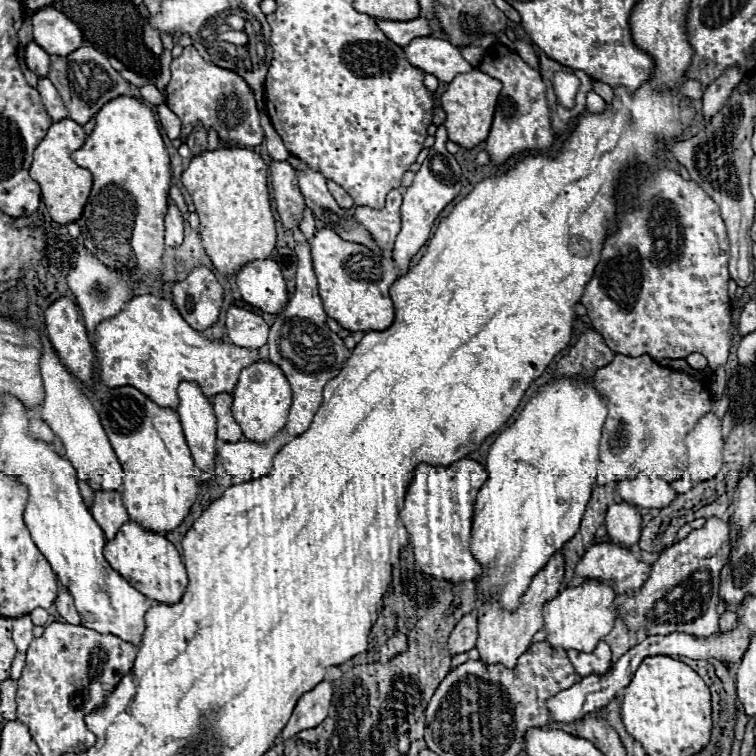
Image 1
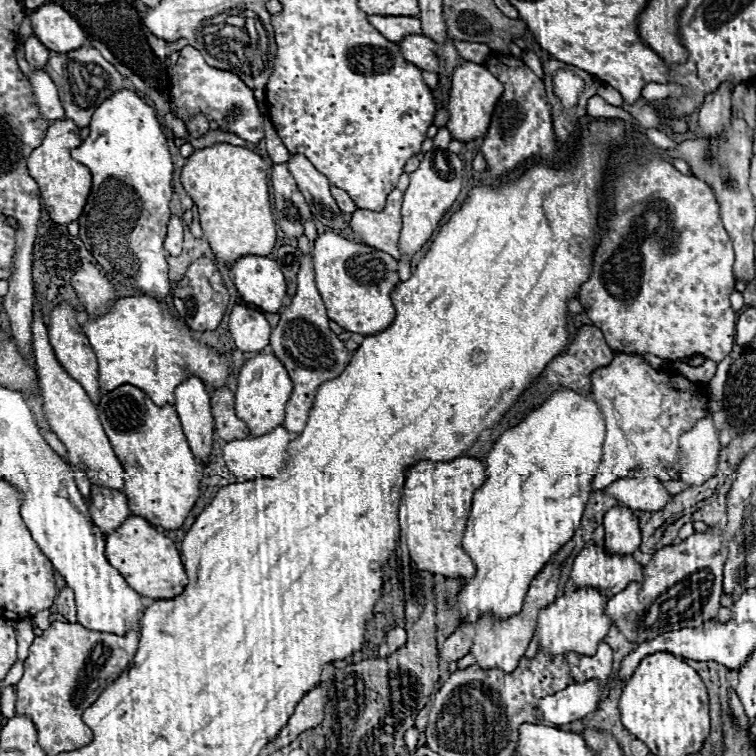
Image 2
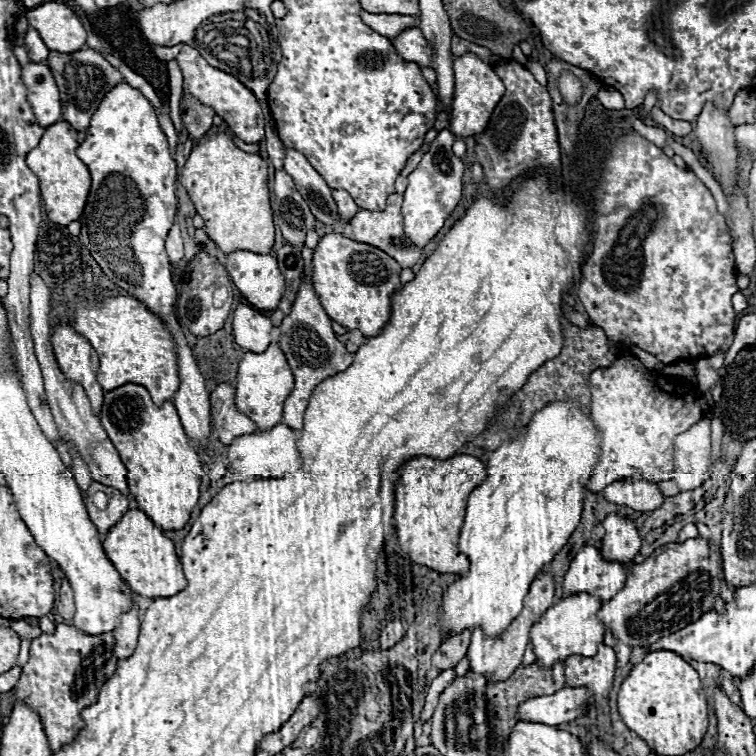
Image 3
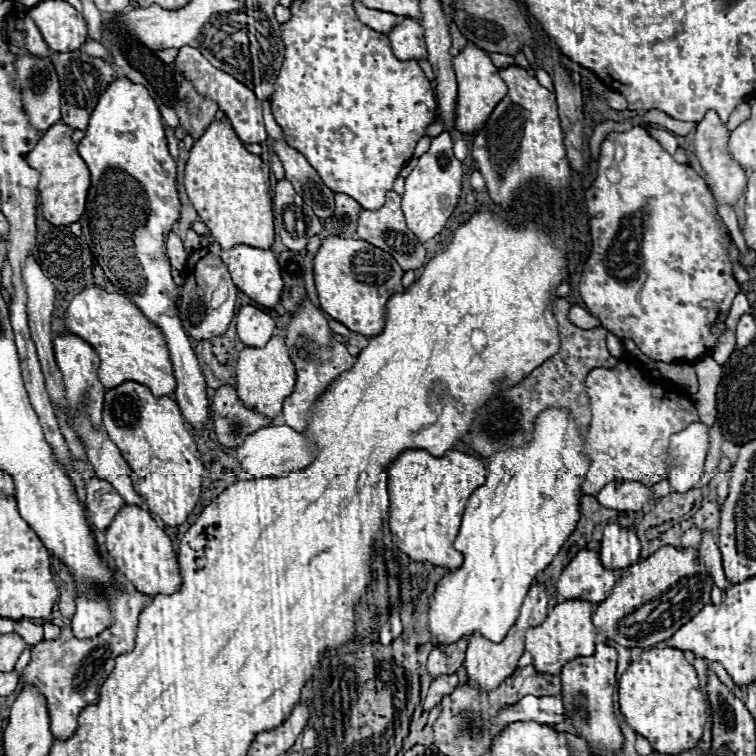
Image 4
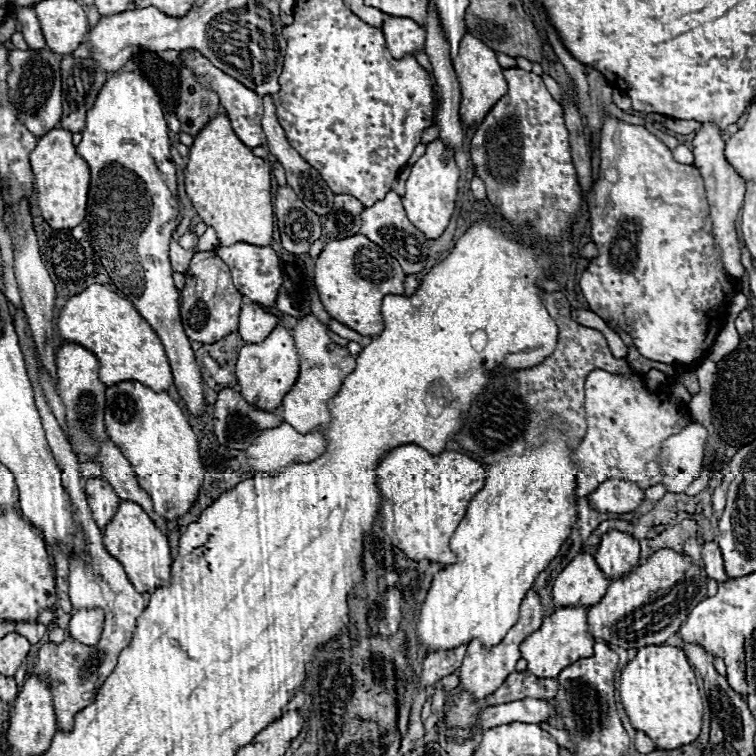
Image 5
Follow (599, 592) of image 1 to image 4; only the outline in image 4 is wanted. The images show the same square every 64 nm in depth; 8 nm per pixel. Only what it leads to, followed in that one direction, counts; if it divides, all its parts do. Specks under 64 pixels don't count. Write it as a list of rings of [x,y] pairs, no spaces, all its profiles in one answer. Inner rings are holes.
[[[568,600],[562,604],[556,604],[554,610],[546,616],[546,620],[530,628],[526,632],[526,642],[524,650],[532,654],[532,666],[536,672],[542,674],[558,674],[562,670],[562,664],[578,658],[578,656],[592,656],[594,654],[594,644],[598,638],[598,632],[590,620],[596,604],[588,600]]]

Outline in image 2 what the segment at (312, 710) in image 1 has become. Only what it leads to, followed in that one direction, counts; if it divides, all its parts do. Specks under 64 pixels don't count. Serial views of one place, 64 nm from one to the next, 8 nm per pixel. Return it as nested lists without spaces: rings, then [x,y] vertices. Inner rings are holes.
[[[320,686],[314,688],[314,690],[310,690],[298,702],[296,712],[290,716],[288,724],[284,726],[284,730],[280,730],[280,734],[270,740],[272,748],[280,750],[280,748],[288,746],[304,730],[318,726],[322,722],[322,718],[324,718],[324,706],[326,706],[326,690],[320,688]]]

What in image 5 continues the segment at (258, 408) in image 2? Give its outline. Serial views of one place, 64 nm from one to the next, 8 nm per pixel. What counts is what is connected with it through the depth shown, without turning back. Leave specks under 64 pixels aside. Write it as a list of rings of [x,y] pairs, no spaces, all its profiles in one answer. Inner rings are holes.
[[[280,324],[270,332],[270,336],[264,342],[246,344],[240,350],[238,364],[236,364],[236,376],[242,396],[250,404],[266,412],[272,412],[280,406],[282,396],[286,396],[286,392],[290,392],[290,388],[294,386],[294,380],[298,380],[298,372],[300,372],[298,348],[294,344],[292,332]]]

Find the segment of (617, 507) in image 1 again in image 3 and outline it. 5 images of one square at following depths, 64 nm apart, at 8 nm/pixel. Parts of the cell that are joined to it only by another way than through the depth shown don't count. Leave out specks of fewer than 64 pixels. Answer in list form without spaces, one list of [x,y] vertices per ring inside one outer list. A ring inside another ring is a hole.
[[[608,514],[602,522],[606,534],[602,538],[602,556],[608,562],[632,562],[640,552],[640,536],[634,522],[620,518],[618,514]]]

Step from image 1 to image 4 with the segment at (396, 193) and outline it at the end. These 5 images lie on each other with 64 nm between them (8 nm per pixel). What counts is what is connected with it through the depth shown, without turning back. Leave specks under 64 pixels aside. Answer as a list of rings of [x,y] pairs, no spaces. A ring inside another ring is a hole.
[[[388,192],[386,194],[386,204],[378,210],[362,210],[358,216],[358,238],[382,248],[384,252],[390,252],[390,256],[394,256],[394,260],[404,268],[404,270],[416,270],[426,262],[426,250],[422,246],[422,242],[408,230],[406,226],[406,218],[402,214],[400,208],[400,200],[402,196],[396,192]]]

